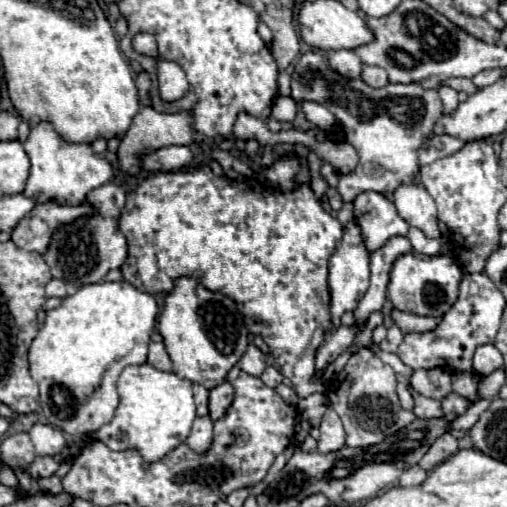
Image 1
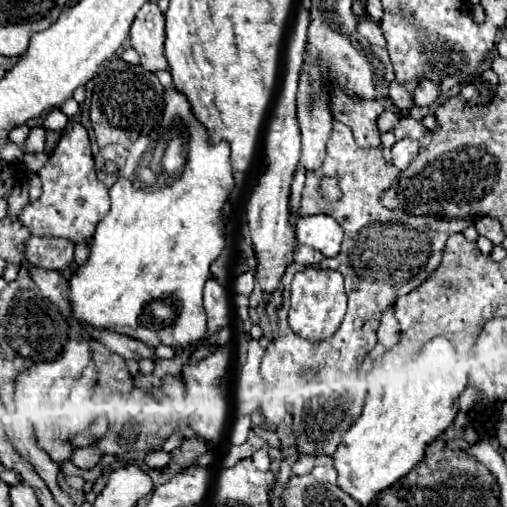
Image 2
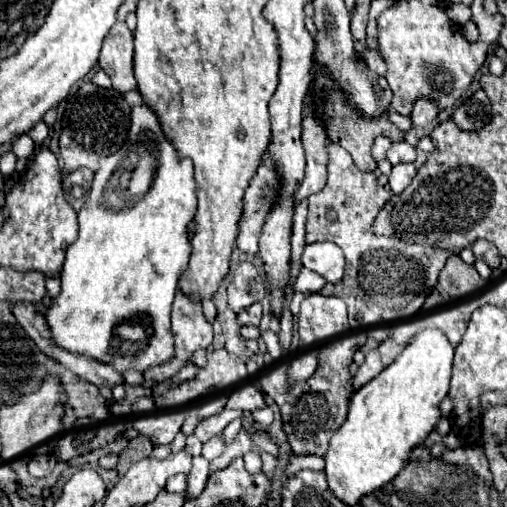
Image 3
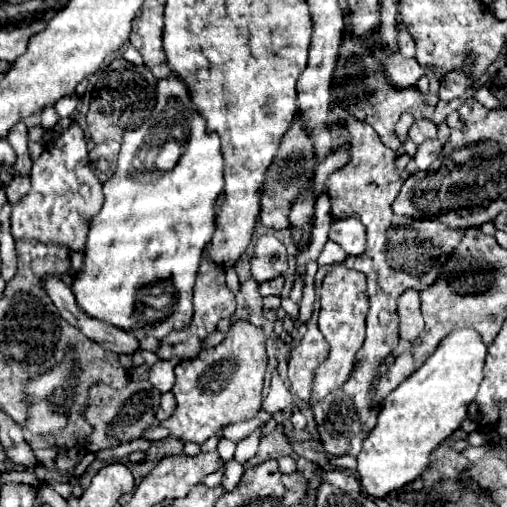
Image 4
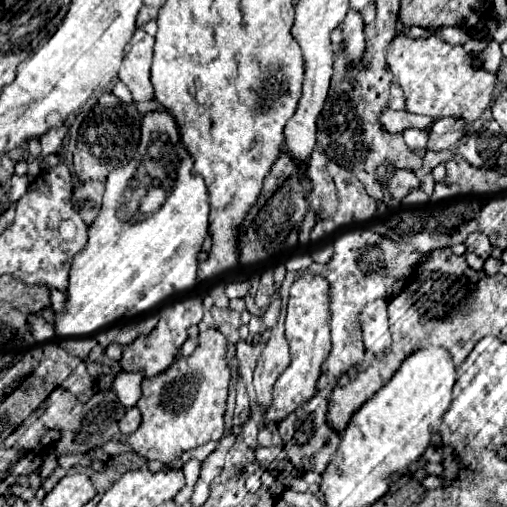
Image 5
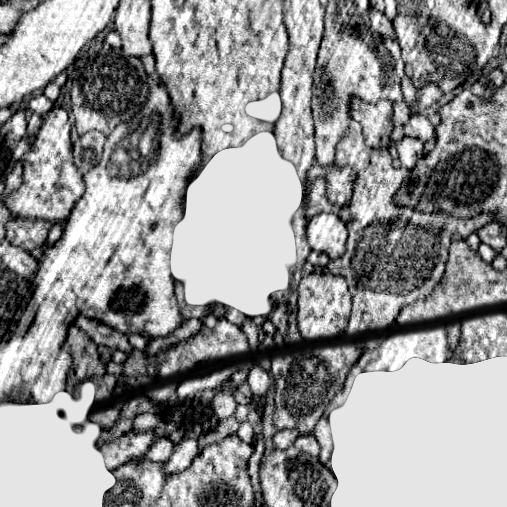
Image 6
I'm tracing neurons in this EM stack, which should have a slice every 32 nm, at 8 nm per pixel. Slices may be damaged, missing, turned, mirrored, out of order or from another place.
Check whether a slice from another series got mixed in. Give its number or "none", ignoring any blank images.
1

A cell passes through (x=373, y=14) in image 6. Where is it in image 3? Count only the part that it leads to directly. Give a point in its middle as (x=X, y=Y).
(x=374, y=60)

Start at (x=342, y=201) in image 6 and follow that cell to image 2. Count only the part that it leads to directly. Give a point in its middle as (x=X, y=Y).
(x=330, y=190)

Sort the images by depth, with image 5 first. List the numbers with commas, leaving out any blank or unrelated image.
5, 4, 3, 2, 6

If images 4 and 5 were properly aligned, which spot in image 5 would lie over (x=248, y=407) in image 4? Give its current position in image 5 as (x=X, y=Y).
(x=215, y=425)

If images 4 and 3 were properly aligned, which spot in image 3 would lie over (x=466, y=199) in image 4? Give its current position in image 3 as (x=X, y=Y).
(x=443, y=225)

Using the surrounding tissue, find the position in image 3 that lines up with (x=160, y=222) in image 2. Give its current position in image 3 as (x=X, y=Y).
(x=126, y=245)

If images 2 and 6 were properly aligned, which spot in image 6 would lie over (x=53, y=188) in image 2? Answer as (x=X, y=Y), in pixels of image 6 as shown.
(x=32, y=174)

